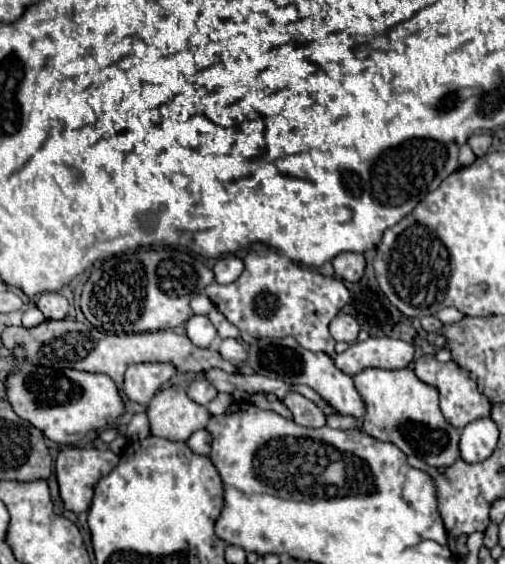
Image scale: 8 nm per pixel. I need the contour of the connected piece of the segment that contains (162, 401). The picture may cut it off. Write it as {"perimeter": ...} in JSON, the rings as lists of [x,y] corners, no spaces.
{"perimeter":[[[174,385],[154,395],[148,405],[148,419],[152,435],[186,441],[194,431],[206,427],[210,413],[206,407],[194,403],[184,389]]]}

